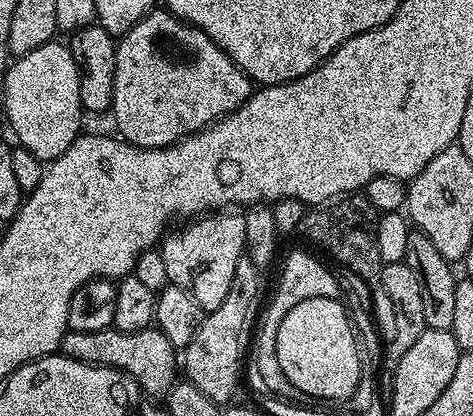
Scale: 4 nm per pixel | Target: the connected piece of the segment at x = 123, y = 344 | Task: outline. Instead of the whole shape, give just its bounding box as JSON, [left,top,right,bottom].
[61,327,180,395]

